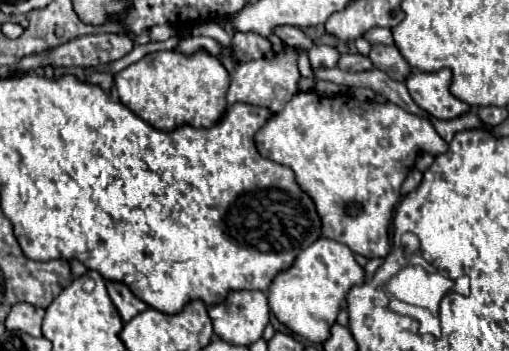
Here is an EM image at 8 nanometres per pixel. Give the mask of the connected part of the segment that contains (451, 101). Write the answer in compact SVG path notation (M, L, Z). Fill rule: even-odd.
M441 69L435 73L415 71L405 81L405 85L407 85L413 101L435 119L449 121L449 119L461 117L463 113L467 113L471 109L465 101L451 95L451 91L449 91L451 71L449 69Z

